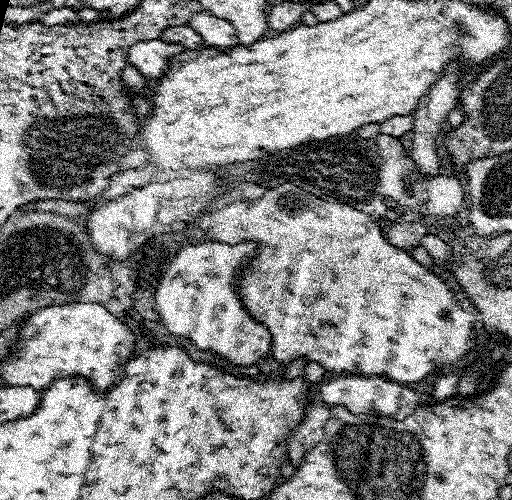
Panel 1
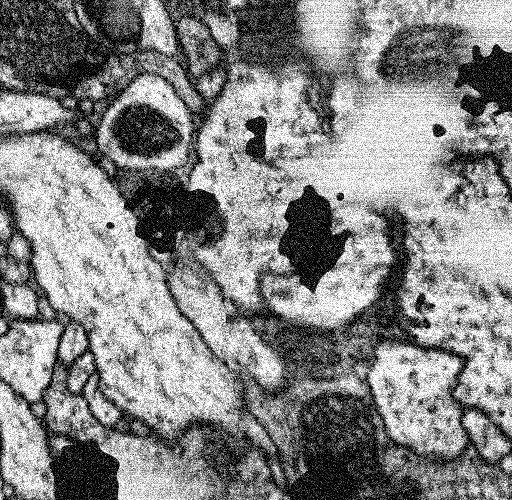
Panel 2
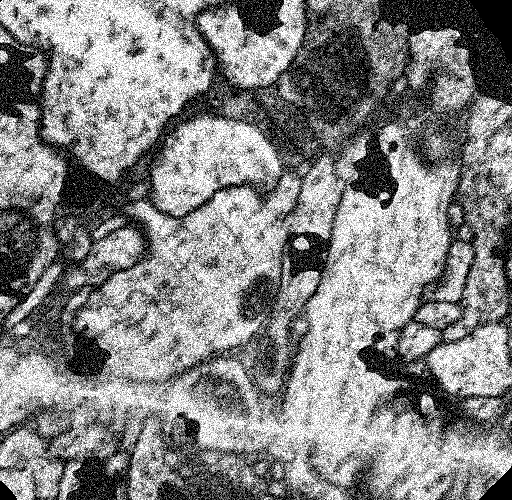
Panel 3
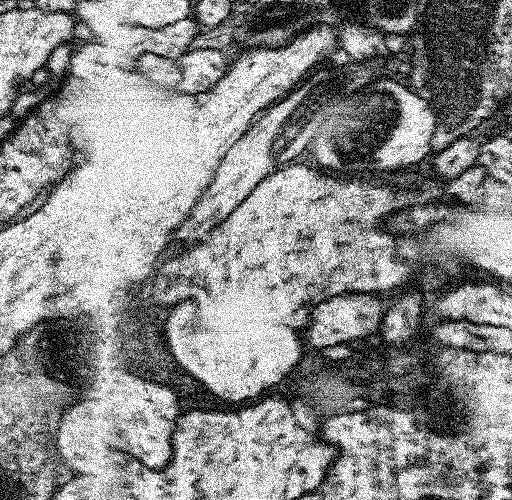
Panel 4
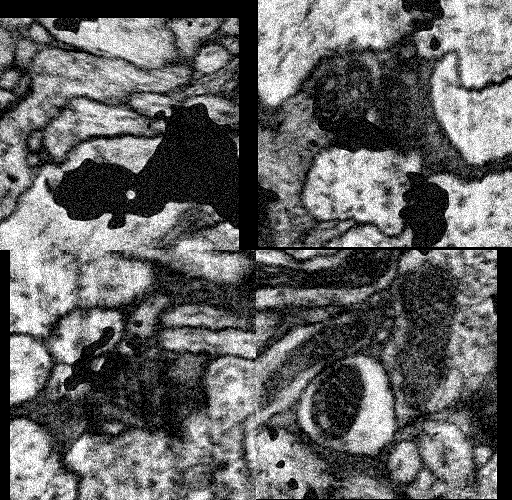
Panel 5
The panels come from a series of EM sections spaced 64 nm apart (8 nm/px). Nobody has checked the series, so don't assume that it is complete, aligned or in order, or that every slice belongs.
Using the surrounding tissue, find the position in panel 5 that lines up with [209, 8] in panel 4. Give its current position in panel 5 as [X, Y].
[205, 61]

